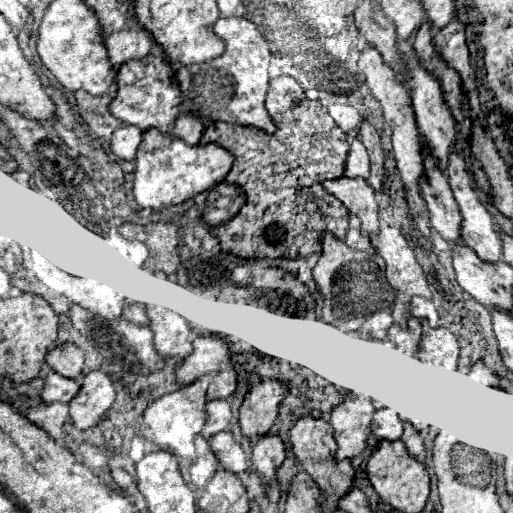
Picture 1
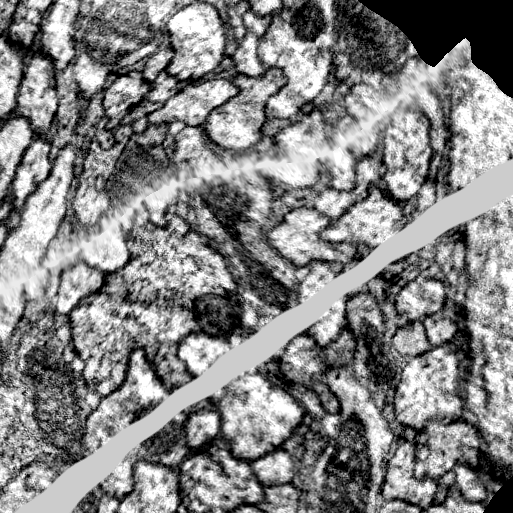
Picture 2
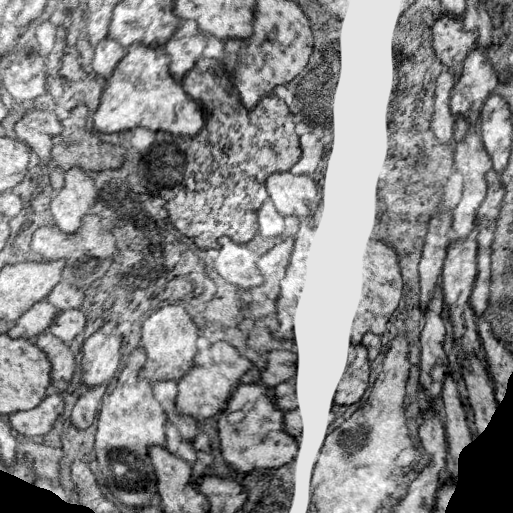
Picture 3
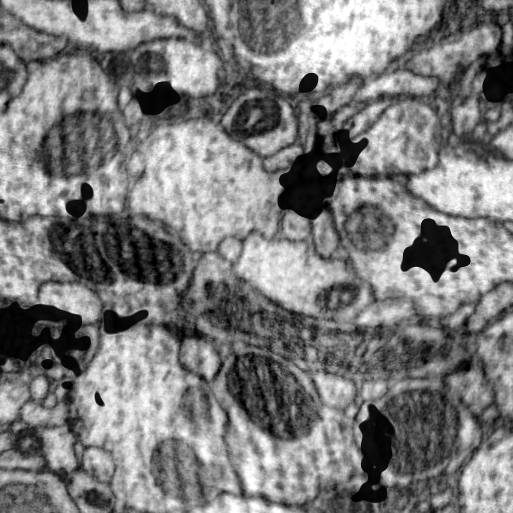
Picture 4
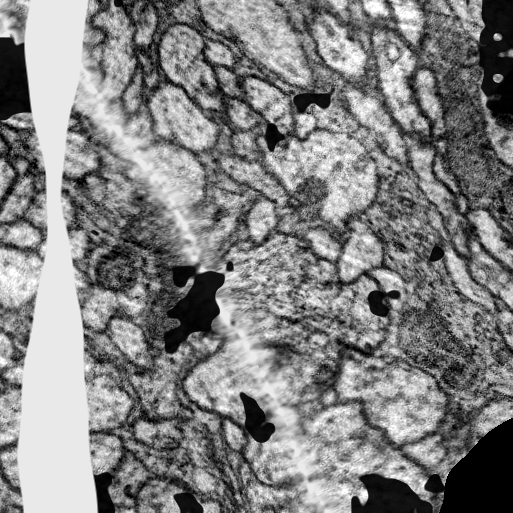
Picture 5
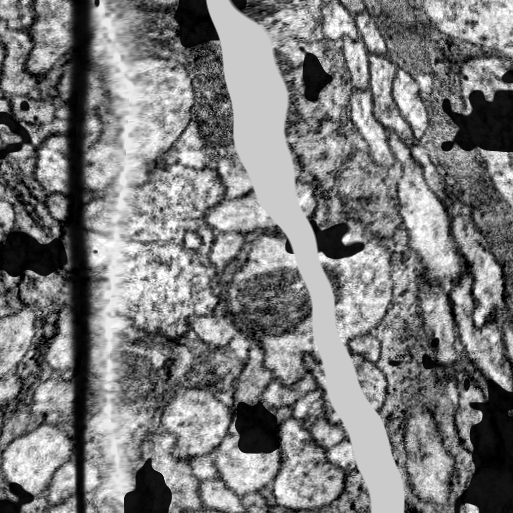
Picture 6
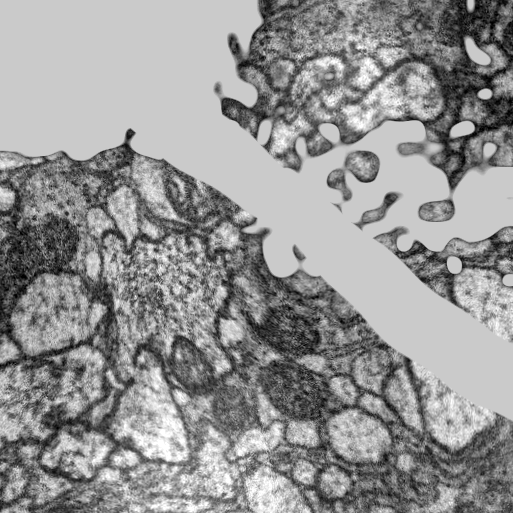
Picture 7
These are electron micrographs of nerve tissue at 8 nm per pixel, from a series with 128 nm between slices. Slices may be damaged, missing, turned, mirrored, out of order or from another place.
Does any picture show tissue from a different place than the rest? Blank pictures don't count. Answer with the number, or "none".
4

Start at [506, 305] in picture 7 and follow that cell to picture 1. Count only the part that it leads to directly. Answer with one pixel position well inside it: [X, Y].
[171, 503]

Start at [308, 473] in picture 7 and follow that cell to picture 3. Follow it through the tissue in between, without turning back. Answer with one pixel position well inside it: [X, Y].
[8, 205]

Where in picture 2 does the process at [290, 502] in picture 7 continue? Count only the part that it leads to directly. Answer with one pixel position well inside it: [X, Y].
[427, 386]

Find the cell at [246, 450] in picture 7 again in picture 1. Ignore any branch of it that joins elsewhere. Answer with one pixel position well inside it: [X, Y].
[172, 336]

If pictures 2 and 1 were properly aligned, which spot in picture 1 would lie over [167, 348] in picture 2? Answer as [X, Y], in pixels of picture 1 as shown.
[237, 148]

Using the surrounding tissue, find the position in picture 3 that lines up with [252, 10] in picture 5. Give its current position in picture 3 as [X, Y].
[372, 456]

